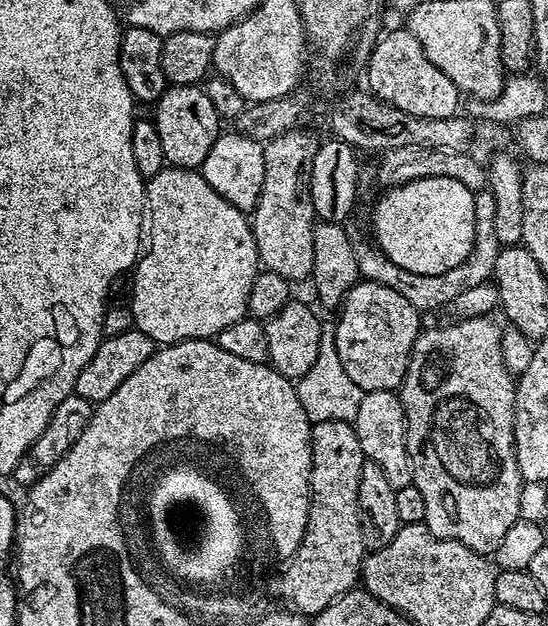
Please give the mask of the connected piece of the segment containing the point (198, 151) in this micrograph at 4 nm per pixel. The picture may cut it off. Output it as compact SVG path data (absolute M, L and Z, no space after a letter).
M199 85L168 86L159 102L154 104L153 111L153 122L157 125L157 134L161 136L161 146L165 148L168 164L188 169L202 168L205 157L209 157L209 149L213 149L221 134L221 117L213 101L209 101L206 90Z

